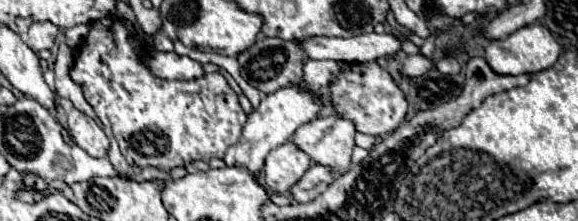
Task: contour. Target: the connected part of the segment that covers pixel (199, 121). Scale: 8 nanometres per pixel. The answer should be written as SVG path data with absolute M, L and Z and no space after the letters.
M112 16L100 18L90 24L90 32L74 58L70 78L82 88L84 98L94 108L96 116L112 128L128 164L138 164L140 168L156 166L168 172L194 160L210 162L212 158L222 158L226 148L240 140L242 124L246 122L246 114L238 102L238 94L230 88L220 72L204 74L202 78L194 78L188 82L170 82L152 76L152 72L144 68L140 44L128 36L124 22Z

